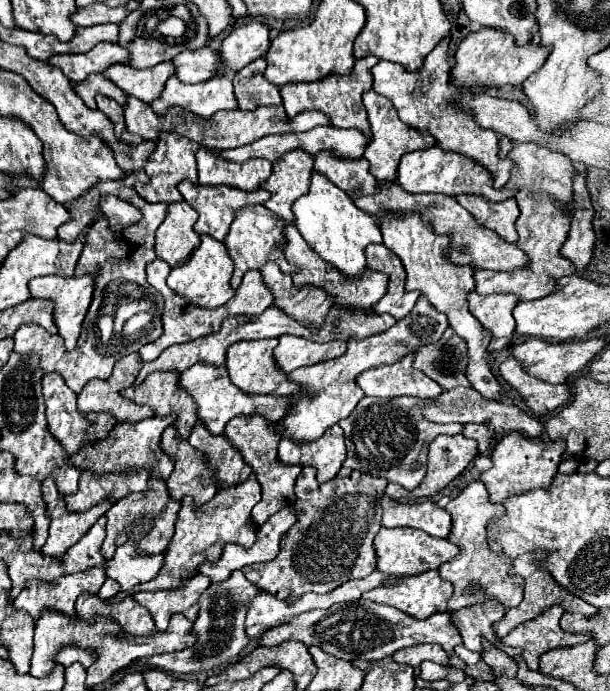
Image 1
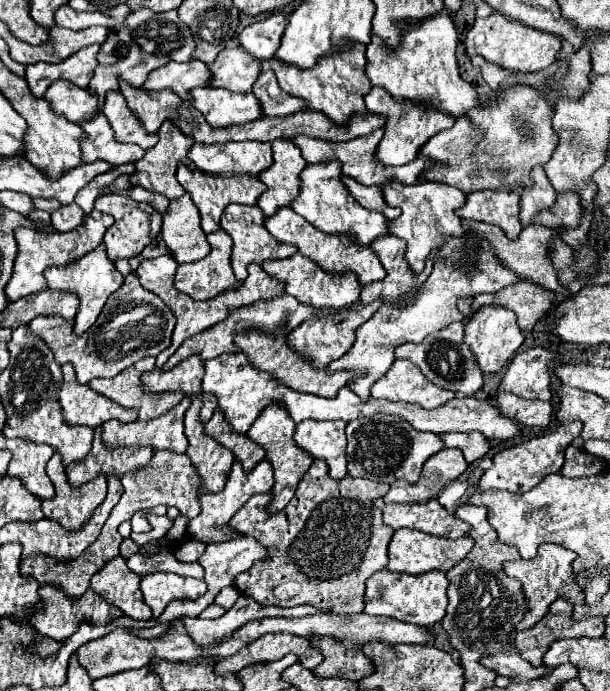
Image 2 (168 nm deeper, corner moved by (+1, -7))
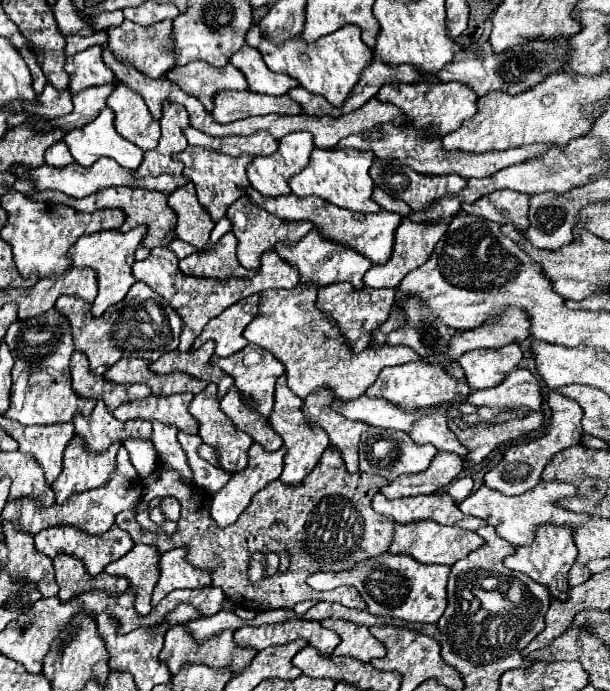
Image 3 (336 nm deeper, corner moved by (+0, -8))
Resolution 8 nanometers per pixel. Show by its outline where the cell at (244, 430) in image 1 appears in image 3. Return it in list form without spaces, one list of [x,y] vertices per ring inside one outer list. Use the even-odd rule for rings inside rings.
[[[286,374],[280,376],[280,380],[276,382],[276,404],[274,404],[274,412],[270,416],[270,426],[282,436],[284,446],[288,448],[288,452],[284,456],[284,472],[280,476],[280,480],[284,484],[300,484],[318,464],[322,452],[328,448],[328,434],[322,428],[312,428],[312,424],[308,424],[308,416],[304,416],[302,404],[304,404],[304,400],[298,398],[288,388]]]

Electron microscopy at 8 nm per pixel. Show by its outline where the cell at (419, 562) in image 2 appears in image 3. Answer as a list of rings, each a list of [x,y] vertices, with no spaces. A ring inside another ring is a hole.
[[[434,520],[424,522],[412,522],[412,524],[394,524],[394,538],[390,544],[392,554],[406,552],[414,556],[422,564],[448,564],[452,566],[456,560],[466,558],[474,548],[480,548],[484,540],[470,530],[458,528],[458,526],[440,526]]]

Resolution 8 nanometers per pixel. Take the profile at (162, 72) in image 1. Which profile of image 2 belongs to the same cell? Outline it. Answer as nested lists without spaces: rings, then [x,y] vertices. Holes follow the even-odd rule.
[[[191,59],[187,63],[171,61],[167,65],[151,71],[151,75],[147,75],[145,83],[139,89],[143,89],[143,91],[171,89],[171,91],[175,91],[175,95],[189,101],[191,99],[189,89],[203,87],[209,81],[209,77],[211,77],[211,73],[203,61],[197,61],[197,59]]]

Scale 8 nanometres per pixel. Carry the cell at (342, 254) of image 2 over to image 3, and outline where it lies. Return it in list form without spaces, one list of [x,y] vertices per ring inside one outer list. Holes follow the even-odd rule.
[[[248,186],[248,194],[250,200],[258,206],[262,206],[264,210],[268,210],[270,214],[282,218],[282,220],[310,220],[314,222],[316,228],[320,228],[320,232],[324,236],[328,236],[330,240],[348,244],[350,248],[354,248],[356,252],[368,256],[372,260],[372,264],[384,264],[390,254],[392,254],[392,246],[394,246],[394,230],[398,228],[402,216],[396,212],[376,212],[376,214],[362,214],[362,212],[352,212],[346,208],[340,208],[336,204],[328,204],[326,200],[320,200],[318,196],[308,196],[308,198],[298,198],[296,194],[288,194],[288,196],[276,196],[276,198],[268,198],[268,196],[260,196],[260,192],[254,192],[252,186]]]

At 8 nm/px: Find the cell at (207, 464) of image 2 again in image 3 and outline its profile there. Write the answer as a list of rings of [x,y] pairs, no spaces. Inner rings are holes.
[[[208,384],[206,390],[194,396],[190,402],[190,414],[200,422],[200,438],[214,446],[220,454],[220,464],[228,472],[240,472],[244,466],[248,466],[248,448],[252,446],[252,438],[246,432],[240,432],[238,428],[232,428],[232,420],[220,412],[220,400],[216,398],[216,384]]]

